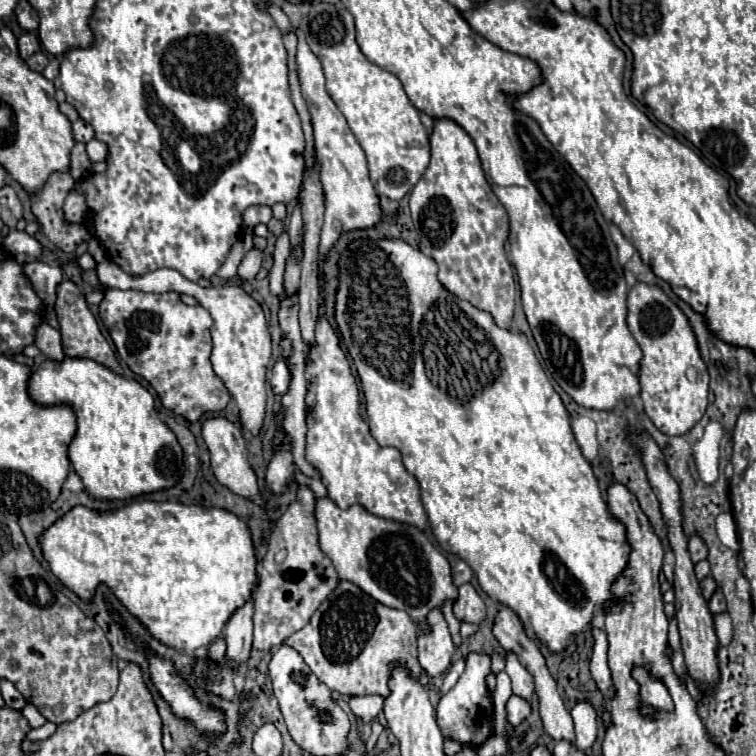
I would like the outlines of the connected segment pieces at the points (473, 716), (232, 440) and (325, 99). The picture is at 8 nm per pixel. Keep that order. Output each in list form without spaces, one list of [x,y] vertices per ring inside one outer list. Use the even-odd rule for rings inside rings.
[[[469,652],[465,672],[459,676],[457,684],[439,700],[437,724],[445,736],[455,738],[461,744],[477,746],[483,744],[493,734],[493,702],[485,678],[491,672],[491,656],[481,652]]]
[[[223,416],[207,418],[201,428],[203,428],[201,430],[203,440],[205,440],[205,444],[207,444],[209,452],[211,452],[211,468],[215,472],[217,480],[223,486],[227,486],[229,490],[233,490],[235,494],[245,496],[245,498],[257,502],[259,506],[267,506],[263,494],[257,488],[257,478],[255,478],[255,474],[251,470],[251,464],[249,464],[249,450],[247,450],[247,442],[243,438],[241,428],[237,424],[233,424],[233,422],[229,422],[227,418],[223,418]]]
[[[295,28],[297,34],[297,78],[301,82],[301,94],[307,102],[311,122],[313,122],[313,132],[315,132],[315,160],[319,166],[321,174],[321,184],[323,184],[323,194],[325,194],[325,224],[321,230],[321,244],[319,244],[319,266],[322,266],[326,255],[331,248],[331,244],[337,240],[341,232],[355,230],[355,228],[371,228],[373,224],[379,222],[381,218],[381,208],[379,208],[379,198],[373,190],[373,184],[369,180],[369,170],[367,170],[367,160],[365,152],[359,146],[357,138],[353,136],[351,128],[347,126],[345,116],[339,112],[335,102],[325,90],[325,76],[321,62],[315,58],[311,48],[307,46],[303,32]]]

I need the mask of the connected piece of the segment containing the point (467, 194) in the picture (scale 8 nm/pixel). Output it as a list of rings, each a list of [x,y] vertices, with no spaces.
[[[435,118],[433,132],[429,134],[429,144],[431,144],[431,162],[409,196],[411,218],[415,230],[419,232],[419,248],[423,254],[431,256],[437,262],[439,282],[449,292],[453,292],[461,300],[471,302],[475,308],[489,312],[495,318],[497,326],[509,328],[515,306],[515,280],[513,280],[513,268],[503,248],[509,236],[507,212],[485,180],[481,160],[477,156],[477,148],[471,136],[457,122],[449,118]]]

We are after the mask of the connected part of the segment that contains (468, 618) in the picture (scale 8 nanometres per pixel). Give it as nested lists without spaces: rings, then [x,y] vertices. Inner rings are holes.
[[[471,584],[459,586],[459,598],[453,606],[453,614],[461,622],[479,624],[485,618],[485,602]]]

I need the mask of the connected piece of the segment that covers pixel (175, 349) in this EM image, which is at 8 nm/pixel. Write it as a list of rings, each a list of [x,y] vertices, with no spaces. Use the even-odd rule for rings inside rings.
[[[107,290],[103,302],[99,304],[99,316],[105,328],[111,334],[111,340],[119,352],[119,356],[127,362],[127,366],[141,378],[145,378],[153,390],[159,394],[165,408],[183,416],[185,420],[199,420],[205,412],[221,412],[231,394],[227,392],[221,378],[211,368],[211,316],[203,306],[187,306],[181,302],[177,292],[165,294],[147,294],[137,290]]]

